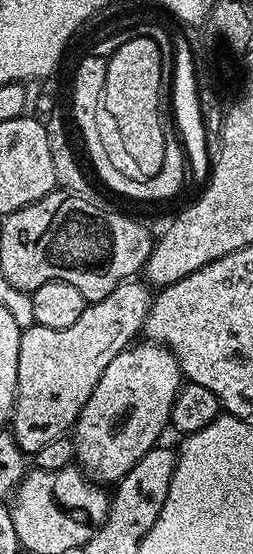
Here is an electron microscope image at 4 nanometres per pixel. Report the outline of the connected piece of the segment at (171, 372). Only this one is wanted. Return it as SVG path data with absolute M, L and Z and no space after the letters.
M132 343L105 366L101 382L93 386L89 402L75 420L74 463L92 480L107 486L125 478L145 453L160 443L159 435L170 425L175 395L181 387L175 355L162 344L139 343Z

